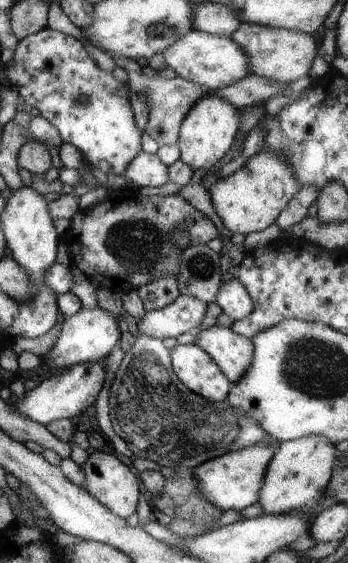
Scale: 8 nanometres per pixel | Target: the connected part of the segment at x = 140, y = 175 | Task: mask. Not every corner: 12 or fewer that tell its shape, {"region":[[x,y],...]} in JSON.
{"region":[[142,151],[124,175],[139,187],[171,182],[156,154]]}

